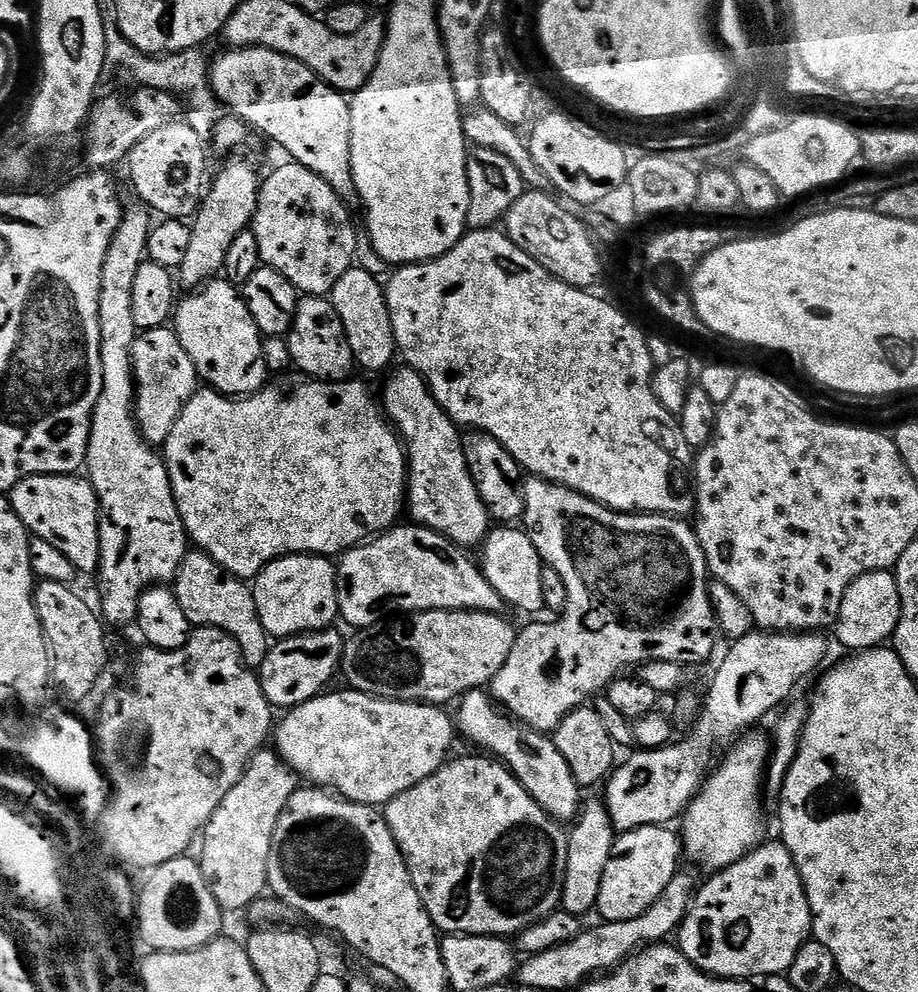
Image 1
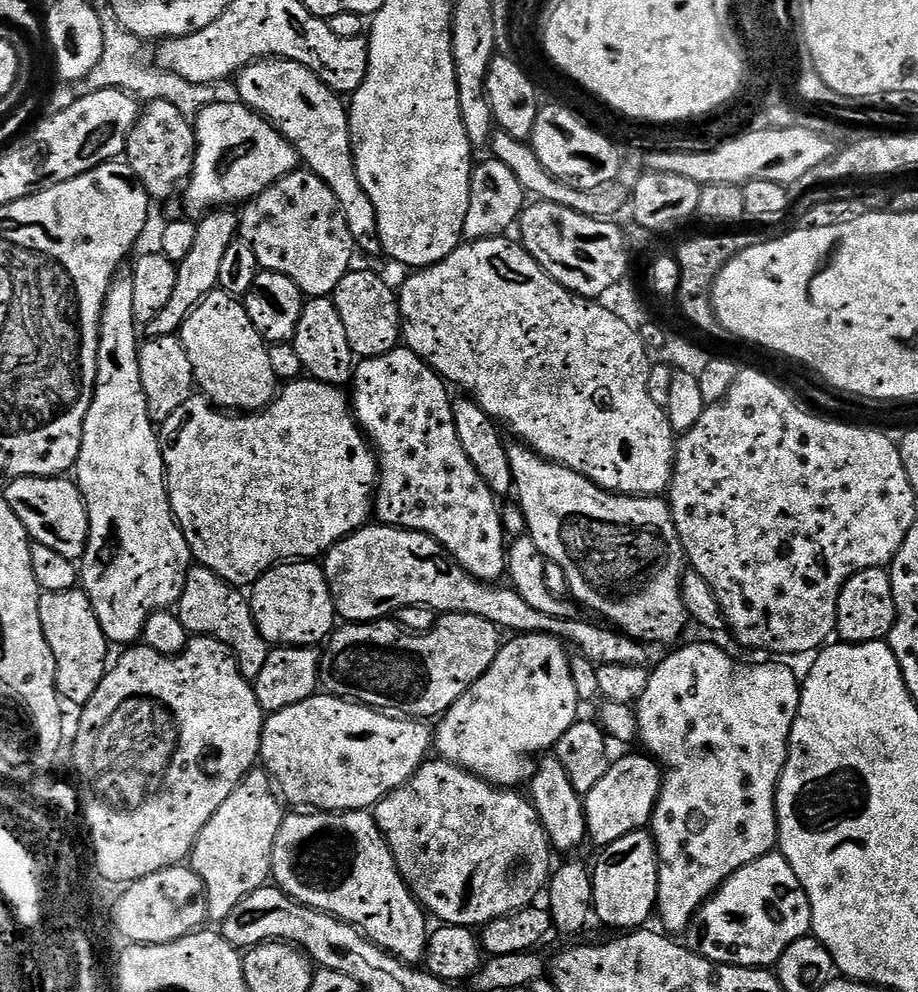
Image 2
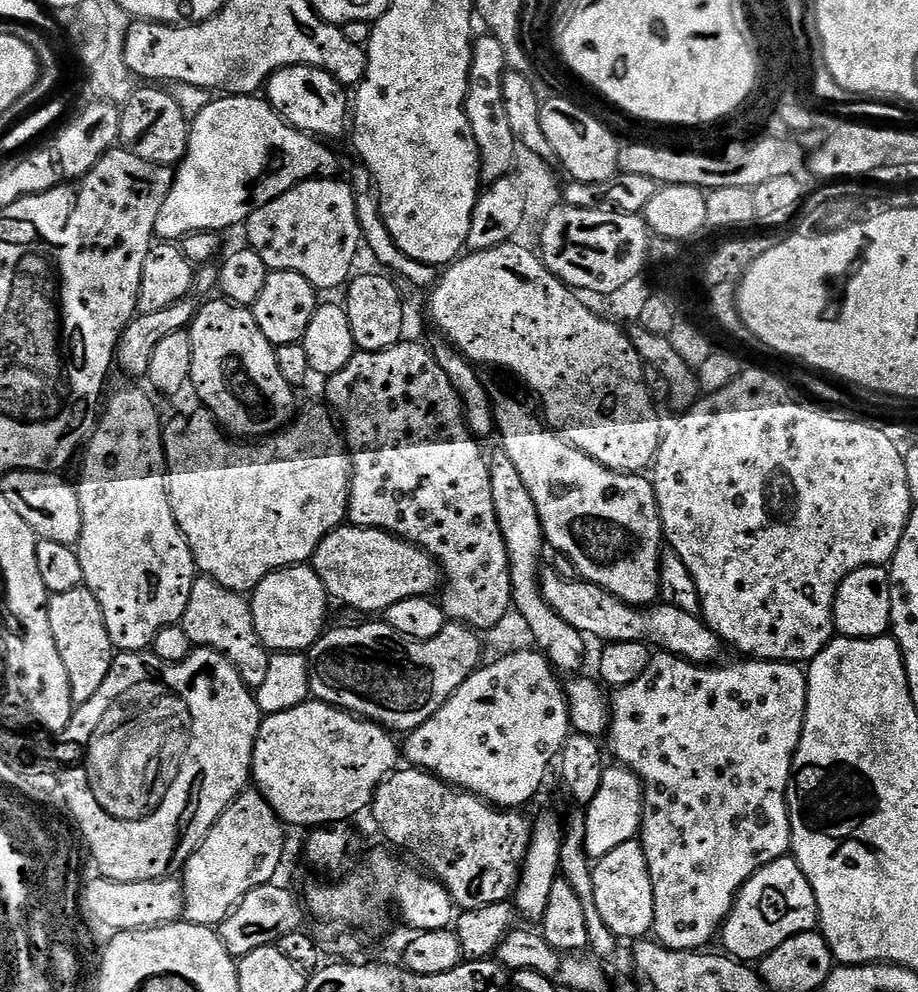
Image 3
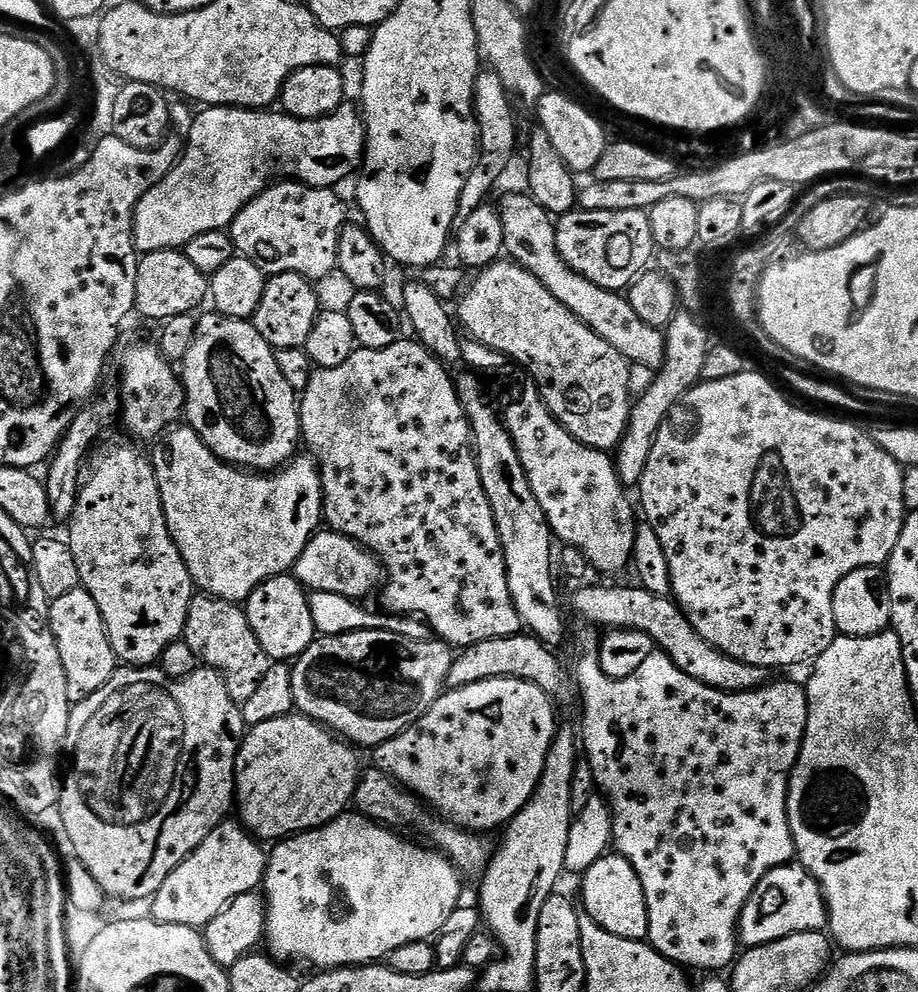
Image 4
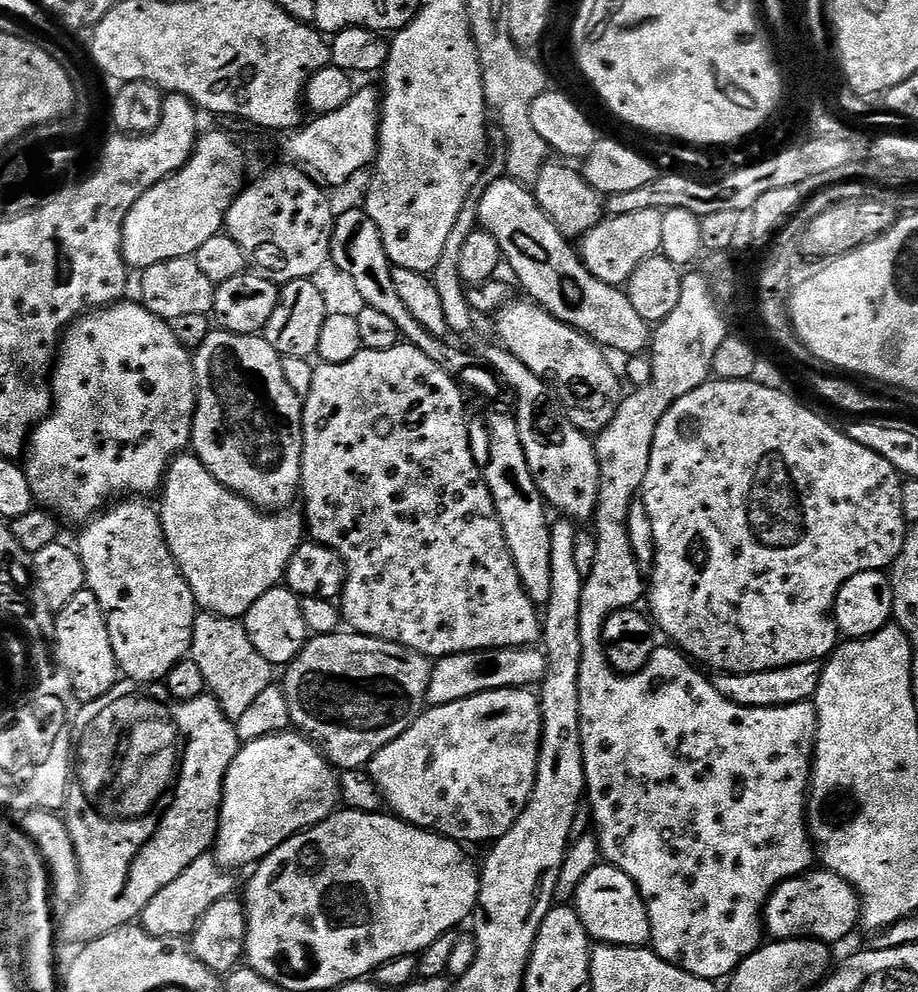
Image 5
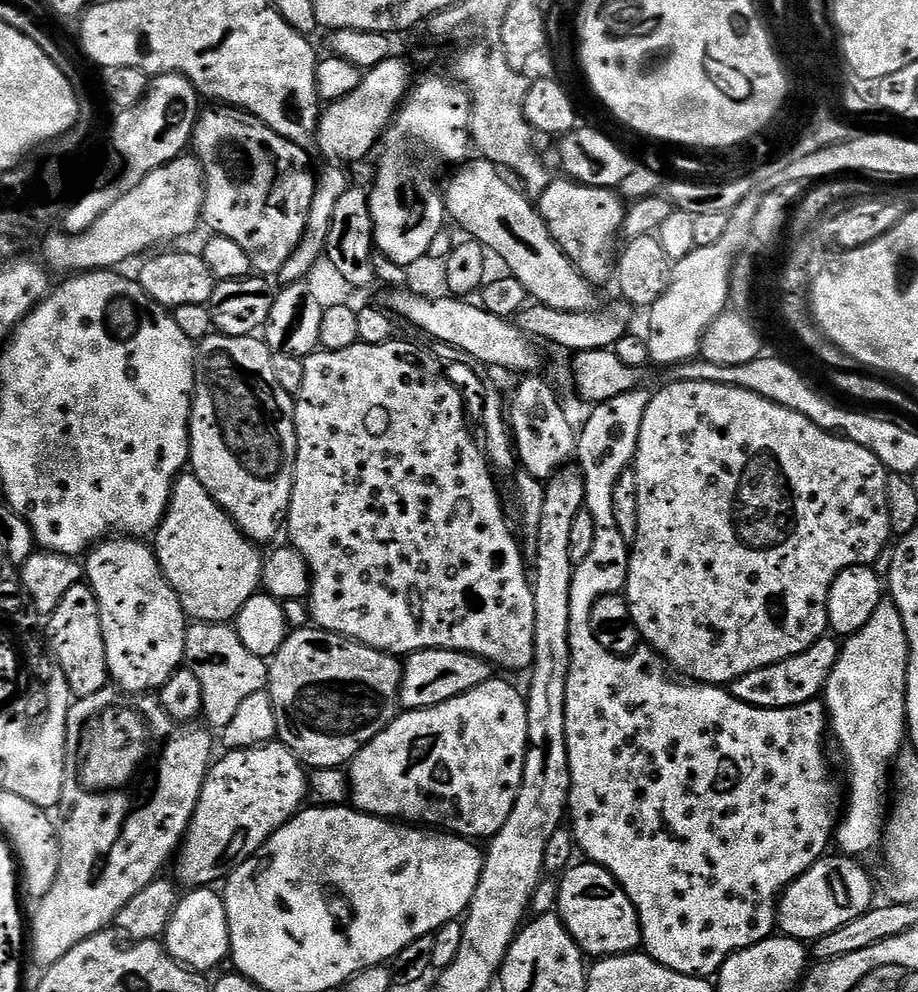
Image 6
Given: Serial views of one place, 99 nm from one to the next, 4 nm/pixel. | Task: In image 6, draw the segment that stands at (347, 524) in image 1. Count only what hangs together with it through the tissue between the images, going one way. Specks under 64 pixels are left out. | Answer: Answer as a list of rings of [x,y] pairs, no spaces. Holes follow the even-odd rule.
[[[181,474],[176,477],[176,483],[172,485],[172,497],[168,499],[168,512],[154,533],[154,551],[164,577],[182,602],[184,615],[193,621],[202,624],[235,621],[238,610],[242,610],[251,596],[261,591],[260,579],[264,569],[261,549],[240,531],[226,510],[222,510],[222,506],[210,498],[206,486],[202,486],[202,482],[198,482],[194,475]]]

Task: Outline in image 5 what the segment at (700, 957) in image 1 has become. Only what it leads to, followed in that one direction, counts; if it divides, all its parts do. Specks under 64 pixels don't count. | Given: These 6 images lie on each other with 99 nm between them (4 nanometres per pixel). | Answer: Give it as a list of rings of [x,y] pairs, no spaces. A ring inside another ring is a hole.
[[[809,870],[778,885],[762,913],[762,924],[772,940],[815,938],[825,942],[844,940],[858,928],[858,897],[838,874],[827,870]]]

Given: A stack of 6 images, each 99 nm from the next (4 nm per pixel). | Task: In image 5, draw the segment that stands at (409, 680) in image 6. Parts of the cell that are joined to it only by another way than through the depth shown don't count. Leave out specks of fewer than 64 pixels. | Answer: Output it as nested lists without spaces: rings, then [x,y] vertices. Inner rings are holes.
[[[539,647],[479,648],[477,652],[459,652],[453,656],[441,656],[435,661],[428,679],[427,703],[435,706],[458,702],[474,694],[503,688],[531,689],[544,679],[546,660]]]

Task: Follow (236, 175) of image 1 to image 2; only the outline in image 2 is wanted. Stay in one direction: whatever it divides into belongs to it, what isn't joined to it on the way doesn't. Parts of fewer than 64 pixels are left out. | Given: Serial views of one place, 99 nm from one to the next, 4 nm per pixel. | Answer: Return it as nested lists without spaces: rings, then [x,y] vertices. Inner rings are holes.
[[[212,210],[204,218],[204,221],[199,221],[196,224],[194,246],[190,249],[190,254],[186,254],[186,258],[182,258],[177,263],[174,294],[170,297],[170,302],[166,306],[166,310],[162,310],[162,314],[158,314],[158,318],[154,318],[154,322],[150,322],[146,326],[146,332],[149,332],[147,334],[149,337],[177,335],[189,314],[211,292],[217,291],[220,283],[218,274],[222,271],[222,258],[226,255],[226,249],[238,238],[240,218],[232,210]]]

